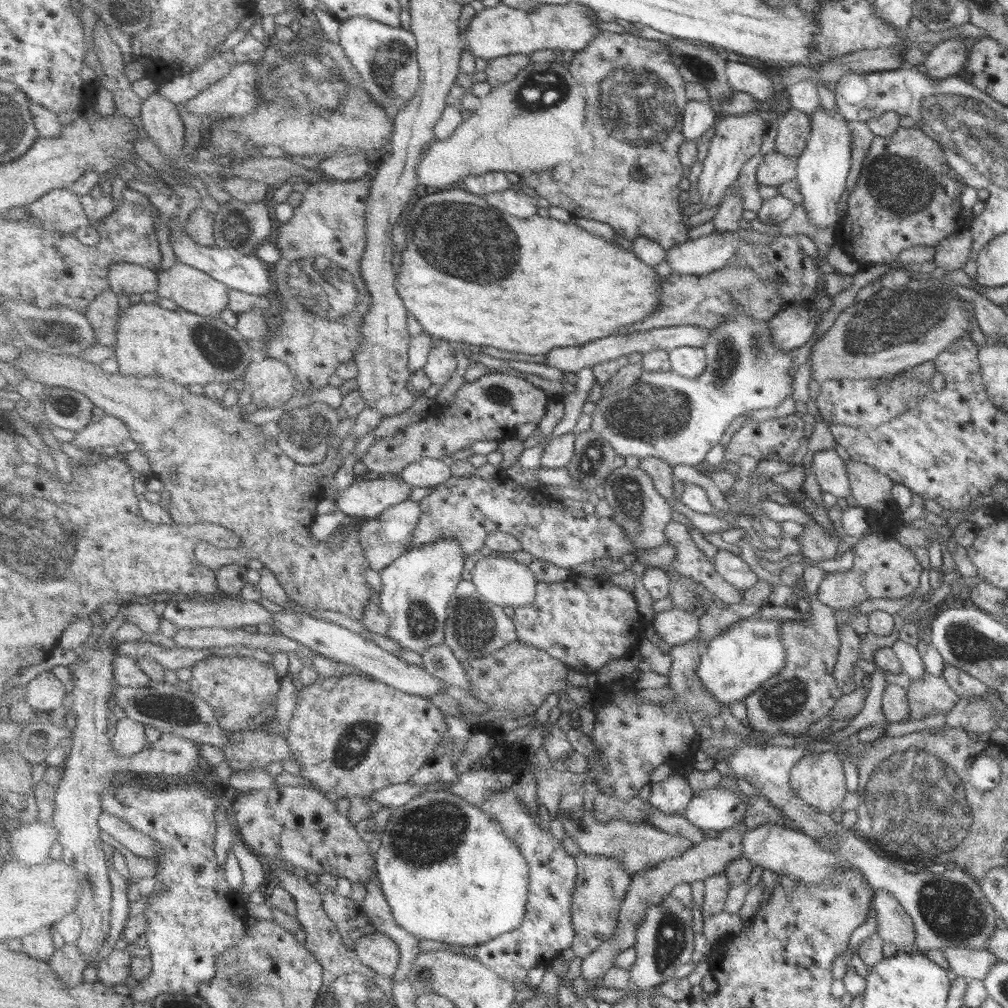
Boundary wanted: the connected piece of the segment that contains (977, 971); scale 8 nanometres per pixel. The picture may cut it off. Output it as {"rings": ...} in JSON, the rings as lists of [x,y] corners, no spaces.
{"rings":[[[955,946],[943,948],[942,954],[947,958],[949,968],[967,979],[984,980],[990,967],[1000,961],[995,954],[988,952],[987,948],[972,950]]]}

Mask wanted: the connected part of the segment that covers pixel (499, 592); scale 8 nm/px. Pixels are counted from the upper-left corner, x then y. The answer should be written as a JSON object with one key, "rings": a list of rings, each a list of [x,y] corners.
{"rings":[[[491,554],[478,561],[472,570],[473,581],[486,600],[497,603],[502,607],[532,606],[538,600],[538,585],[541,580],[532,567],[512,559],[506,559],[496,554]]]}

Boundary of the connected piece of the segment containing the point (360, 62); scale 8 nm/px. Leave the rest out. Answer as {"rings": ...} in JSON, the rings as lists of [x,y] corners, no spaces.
{"rings":[[[354,17],[341,22],[340,43],[351,61],[361,71],[365,85],[373,97],[398,115],[416,98],[422,84],[419,42],[412,29],[390,26],[368,17]]]}

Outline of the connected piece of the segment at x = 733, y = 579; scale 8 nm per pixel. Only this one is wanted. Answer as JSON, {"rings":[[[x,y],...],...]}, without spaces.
{"rings":[[[735,548],[722,549],[716,557],[716,568],[719,573],[728,579],[740,591],[752,588],[758,581],[758,577],[752,572],[748,564],[740,557]]]}

